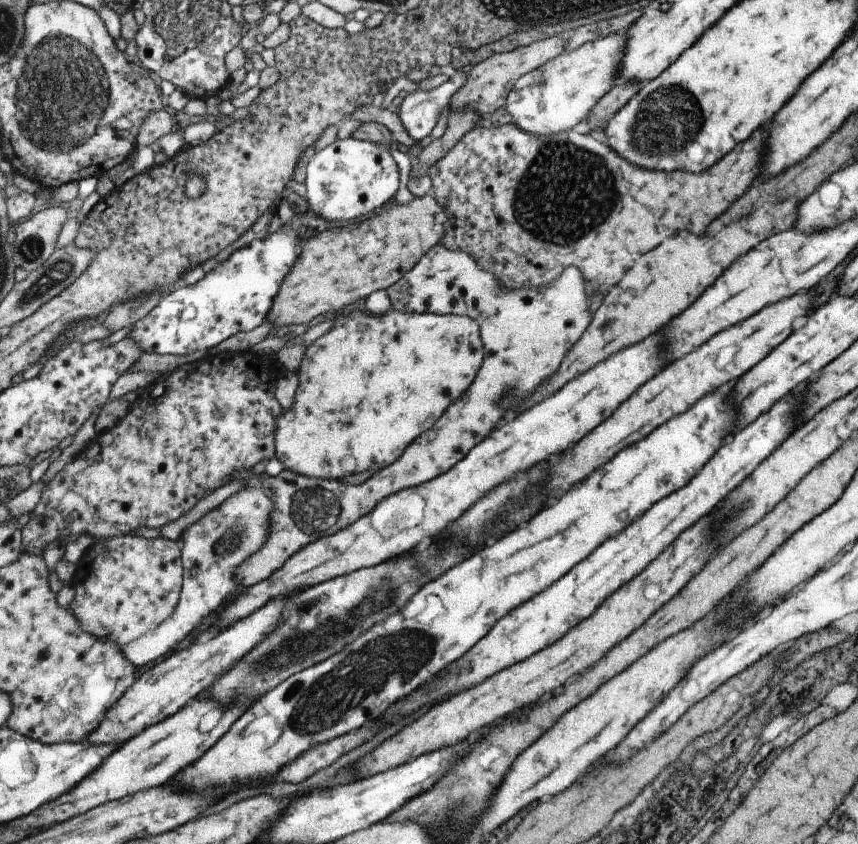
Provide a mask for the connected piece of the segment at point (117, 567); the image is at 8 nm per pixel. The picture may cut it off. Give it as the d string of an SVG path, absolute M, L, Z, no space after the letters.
M128 534L94 542L77 562L74 578L68 583L76 593L69 606L79 620L81 629L120 645L128 644L140 638L146 631L154 630L174 612L178 604L183 587L181 549L180 540L173 541L162 537L147 539Z

